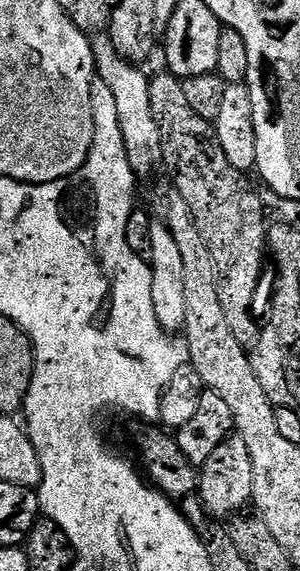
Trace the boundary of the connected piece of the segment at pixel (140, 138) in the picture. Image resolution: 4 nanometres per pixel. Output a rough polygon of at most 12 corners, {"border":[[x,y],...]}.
{"border":[[109,34],[92,43],[96,75],[112,89],[128,161],[138,177],[160,167],[150,79]]}

